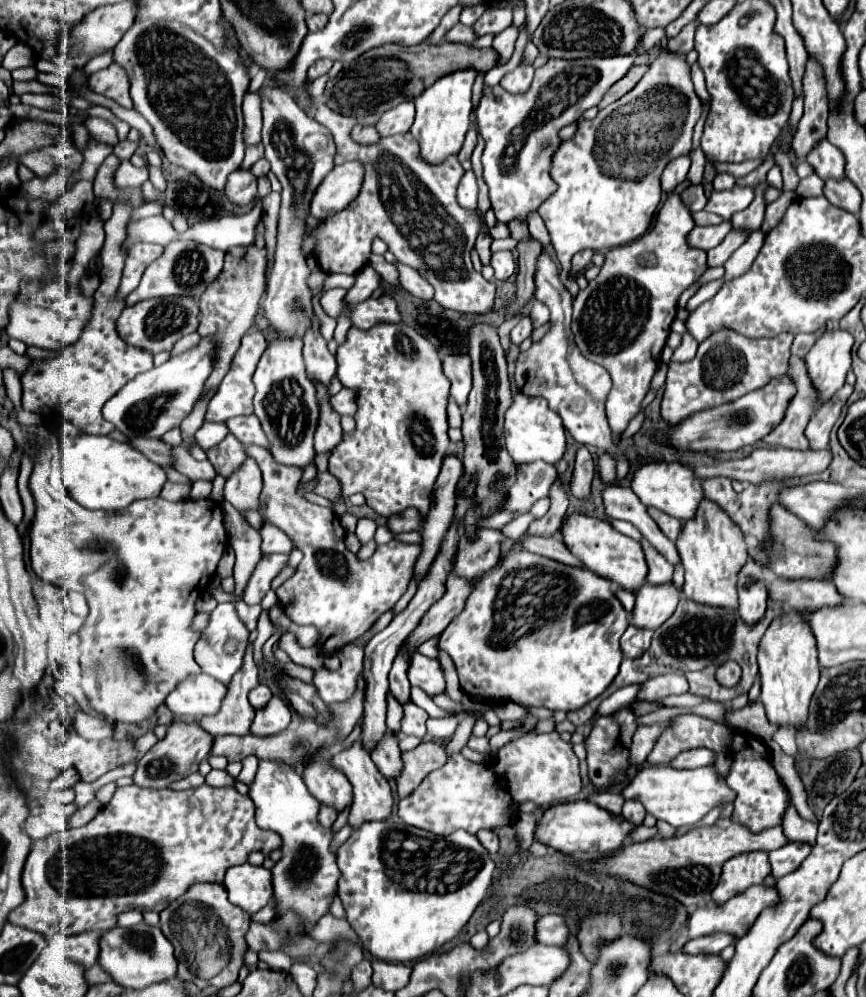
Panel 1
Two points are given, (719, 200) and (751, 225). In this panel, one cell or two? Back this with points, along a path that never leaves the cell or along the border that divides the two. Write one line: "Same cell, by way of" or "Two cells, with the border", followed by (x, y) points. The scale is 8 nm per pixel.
Two cells, with the border (731, 221), (731, 218), (736, 213), (744, 211), (744, 209), (746, 209), (746, 207), (748, 207), (748, 205), (752, 203), (754, 190)

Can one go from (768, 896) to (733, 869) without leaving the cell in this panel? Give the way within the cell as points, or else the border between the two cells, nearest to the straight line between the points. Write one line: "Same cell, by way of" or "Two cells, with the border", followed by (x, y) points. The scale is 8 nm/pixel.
Two cells, with the border (711, 900), (716, 905), (724, 905), (726, 901), (729, 901), (737, 894), (743, 893), (752, 885), (764, 884)

